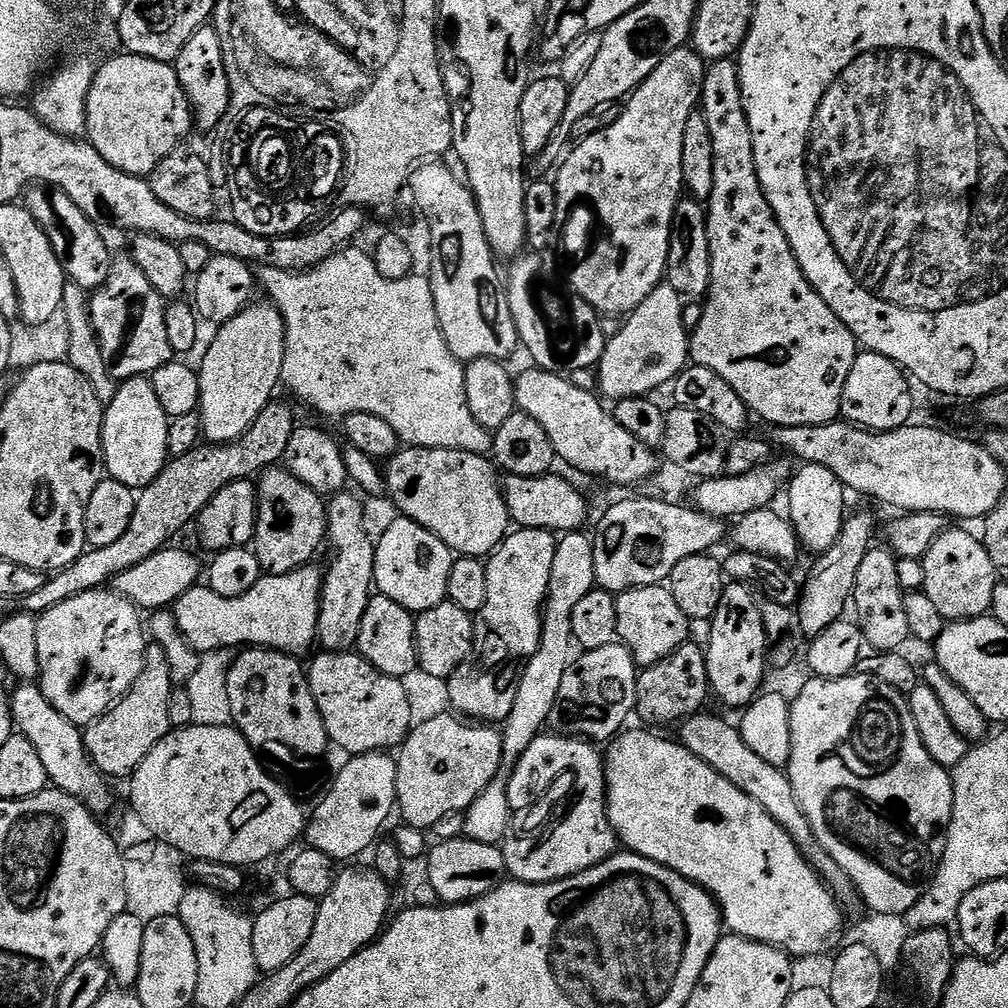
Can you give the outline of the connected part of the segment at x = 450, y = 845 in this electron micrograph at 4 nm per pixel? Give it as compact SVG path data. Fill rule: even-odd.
M459 839L442 841L433 852L431 849L426 856L426 861L428 860L426 883L434 886L438 898L445 905L469 904L479 896L494 891L506 880L503 847L483 844L481 840Z

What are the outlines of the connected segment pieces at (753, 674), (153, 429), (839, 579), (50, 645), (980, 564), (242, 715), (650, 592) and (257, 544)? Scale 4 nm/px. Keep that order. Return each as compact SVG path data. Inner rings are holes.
M735 582L725 585L708 627L710 636L705 656L709 687L726 705L747 707L759 693L767 667L765 632L753 593L745 585Z
M135 376L117 387L114 398L104 410L100 431L102 468L111 479L133 490L142 490L164 469L168 455L170 417L162 410L154 386L147 376Z
M856 512L845 519L842 530L838 534L838 542L834 542L834 546L830 546L830 550L819 553L816 565L812 568L812 573L808 576L808 581L803 581L802 591L798 597L798 628L804 631L808 638L816 636L822 630L826 630L826 626L830 626L836 620L841 619L845 615L845 610L849 607L852 599L852 591L854 590L854 578L868 550L873 547L872 527L876 524L876 520L868 512Z
M97 590L95 592L87 592L86 594L78 594L78 598L70 598L66 602L62 602L58 606L54 606L50 610L39 613L36 622L36 637L38 638L38 662L40 663L40 675L38 677L38 687L43 692L49 702L54 706L54 710L61 712L69 722L77 726L87 726L93 720L97 720L102 713L108 711L117 700L121 700L124 695L129 692L134 682L138 678L138 674L144 665L144 650L146 647L146 636L140 633L140 620L137 609L129 600L122 596L116 595L112 590Z
M946 530L932 543L930 550L922 558L922 563L922 590L928 595L938 614L944 616L945 621L974 620L988 612L998 577L990 562L990 554L986 554L983 543L977 537L975 540L968 532Z
M245 647L228 670L226 694L229 696L231 723L244 735L260 763L293 796L305 798L321 791L312 773L312 760L330 748L330 741L318 706L308 689L305 669L302 664L300 668L296 660L299 659L287 652Z
M667 587L631 588L616 596L616 634L625 644L637 665L647 666L664 660L689 639L690 621L686 613L674 602Z
M283 467L267 469L259 477L256 490L254 551L261 569L265 573L281 576L296 568L303 568L325 540L326 504L321 493L305 486Z

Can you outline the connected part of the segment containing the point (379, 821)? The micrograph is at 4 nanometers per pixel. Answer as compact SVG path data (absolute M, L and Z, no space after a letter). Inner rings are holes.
M387 751L365 752L362 756L352 756L349 764L340 768L340 773L332 780L332 789L323 793L324 801L310 812L310 819L306 824L306 844L309 848L316 848L320 852L337 854L336 852L364 852L366 853L381 839L380 831L384 823L391 818L396 808L396 761Z

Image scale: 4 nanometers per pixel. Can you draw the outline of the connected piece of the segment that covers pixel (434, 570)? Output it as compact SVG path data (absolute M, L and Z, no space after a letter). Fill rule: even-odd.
M397 515L388 529L375 541L374 588L377 593L419 614L448 600L448 583L454 553L430 530L426 530L409 516Z

